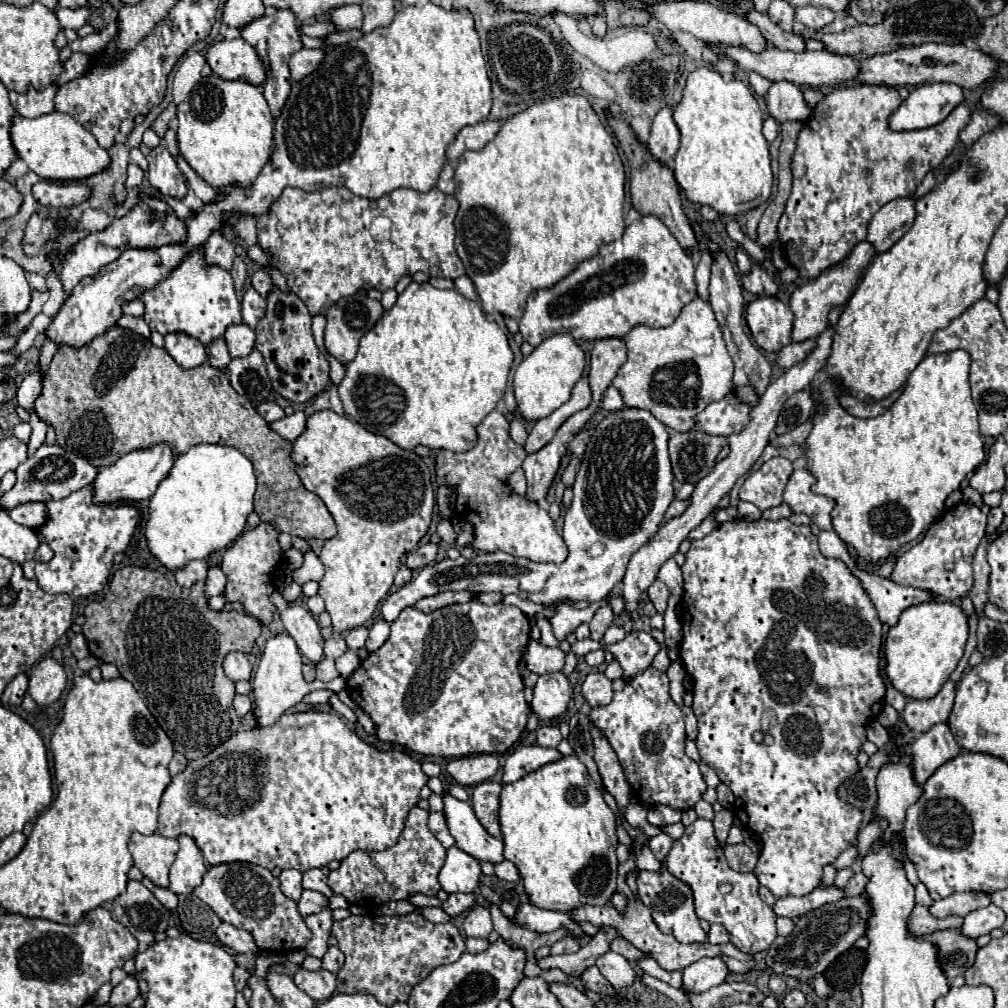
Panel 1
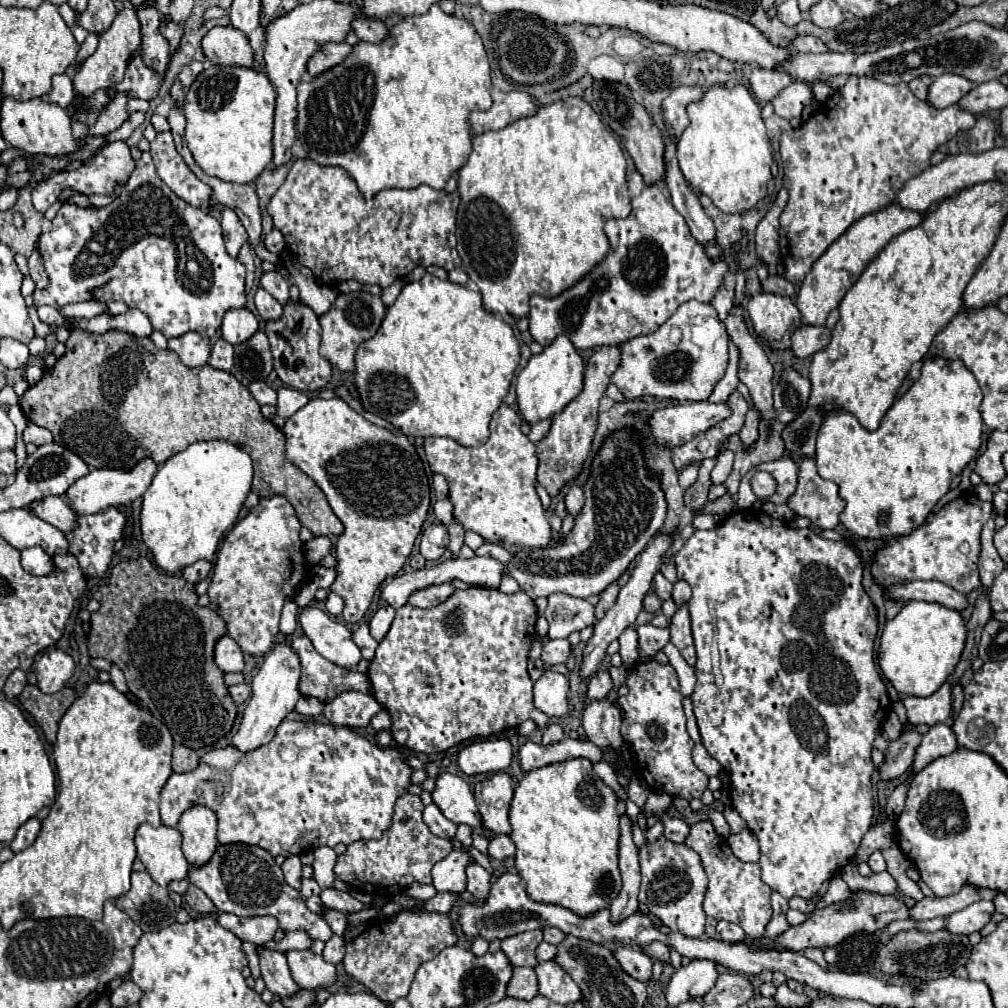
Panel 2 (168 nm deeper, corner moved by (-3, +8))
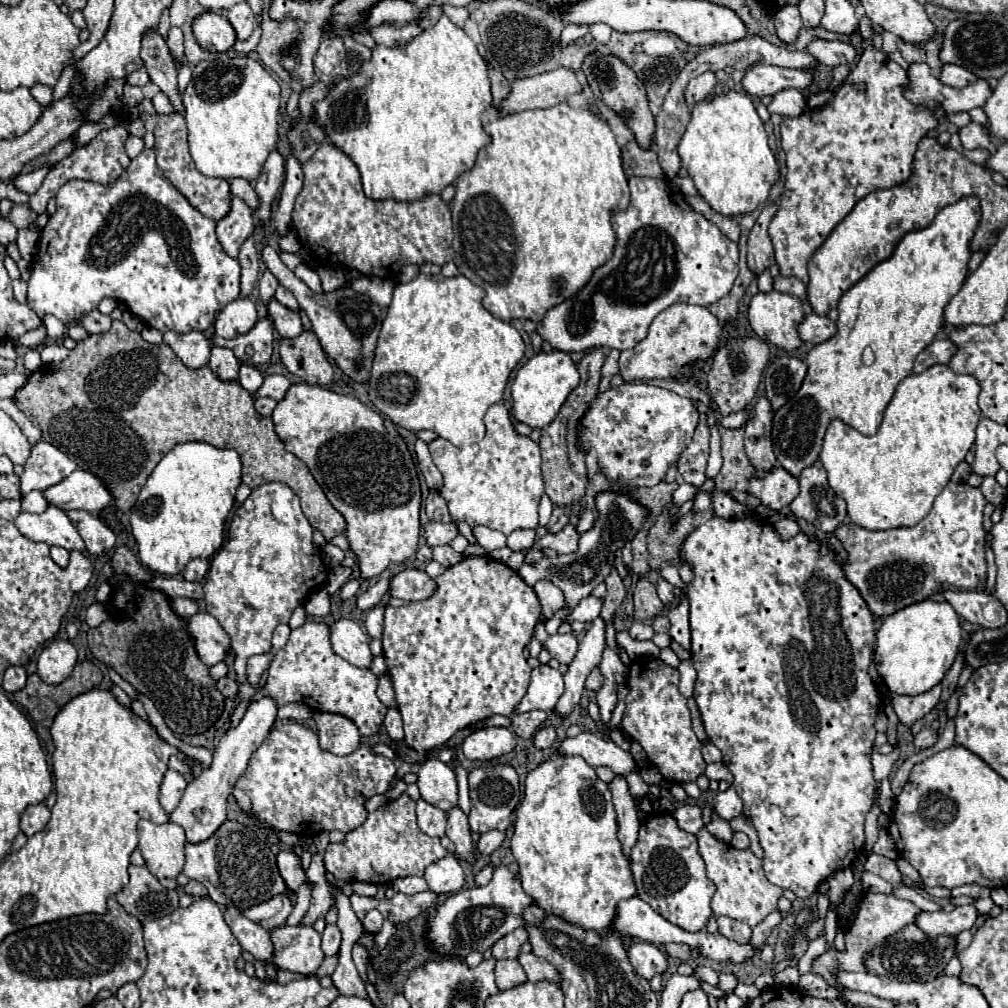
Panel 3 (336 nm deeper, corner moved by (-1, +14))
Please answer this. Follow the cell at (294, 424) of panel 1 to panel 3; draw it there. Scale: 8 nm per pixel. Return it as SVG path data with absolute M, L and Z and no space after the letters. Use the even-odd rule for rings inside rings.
M257 398L257 400L255 400L255 410L257 410L261 416L271 416L275 406L277 406L277 402L275 402L273 398Z

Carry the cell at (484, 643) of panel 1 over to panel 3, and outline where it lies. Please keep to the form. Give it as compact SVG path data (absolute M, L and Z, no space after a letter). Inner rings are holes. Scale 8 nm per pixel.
M467 558L447 568L445 574L435 578L437 592L423 602L409 602L399 608L385 610L383 626L383 658L387 676L391 678L397 708L403 716L405 744L421 750L443 746L457 730L477 724L489 716L503 714L513 720L511 730L521 738L531 738L545 722L547 712L531 710L517 714L515 706L521 702L529 688L531 666L525 660L525 646L529 644L535 624L541 616L541 604L531 586L527 586L509 566L483 558Z

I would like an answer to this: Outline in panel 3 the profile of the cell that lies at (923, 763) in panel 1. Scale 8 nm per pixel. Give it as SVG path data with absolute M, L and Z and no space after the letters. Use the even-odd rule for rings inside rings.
M923 728L917 736L915 736L915 746L917 748L931 748L939 738L939 732L933 728Z

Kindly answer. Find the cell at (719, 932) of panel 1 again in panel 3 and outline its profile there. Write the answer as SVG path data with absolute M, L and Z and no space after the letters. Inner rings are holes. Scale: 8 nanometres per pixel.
M719 916L717 924L719 924L719 932L729 940L747 942L751 938L751 928L739 920L733 920L729 916Z

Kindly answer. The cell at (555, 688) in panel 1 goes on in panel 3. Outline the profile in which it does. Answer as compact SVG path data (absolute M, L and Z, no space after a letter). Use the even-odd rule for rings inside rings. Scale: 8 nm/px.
M543 664L533 668L531 684L525 698L519 702L515 712L529 712L529 710L545 710L551 712L561 698L563 692L563 676L559 670Z

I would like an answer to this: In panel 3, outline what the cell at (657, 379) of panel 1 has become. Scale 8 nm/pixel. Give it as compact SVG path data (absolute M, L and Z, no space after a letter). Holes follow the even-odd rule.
M673 304L663 310L651 324L649 334L631 350L623 350L619 356L619 376L623 382L645 382L653 378L671 378L681 372L683 366L709 360L721 342L721 324L705 308L695 304Z

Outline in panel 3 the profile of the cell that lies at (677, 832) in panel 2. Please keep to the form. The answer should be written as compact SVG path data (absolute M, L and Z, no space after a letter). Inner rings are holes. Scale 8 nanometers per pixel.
M681 804L675 808L673 818L677 820L677 826L689 834L697 834L703 828L703 820L701 820L701 808L699 806L691 806L691 804Z

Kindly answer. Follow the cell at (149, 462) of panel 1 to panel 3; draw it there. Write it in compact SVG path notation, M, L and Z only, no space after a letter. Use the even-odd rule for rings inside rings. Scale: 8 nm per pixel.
M75 470L65 480L61 480L61 484L47 488L43 496L49 504L61 510L87 510L93 514L101 512L113 502L113 496L105 484L85 470Z

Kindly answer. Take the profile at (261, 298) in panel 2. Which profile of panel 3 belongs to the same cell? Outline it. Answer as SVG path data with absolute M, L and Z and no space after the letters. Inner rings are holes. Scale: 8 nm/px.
M271 298L267 302L267 312L273 318L273 324L275 324L277 332L281 334L281 338L293 338L293 336L297 336L303 330L299 314L293 312L291 308L285 308L275 298Z

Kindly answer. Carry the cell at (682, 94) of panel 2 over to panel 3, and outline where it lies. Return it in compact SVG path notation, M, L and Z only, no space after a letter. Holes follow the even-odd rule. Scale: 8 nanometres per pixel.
M705 72L697 78L693 78L689 84L687 84L687 90L685 90L685 102L687 106L707 98L715 88L715 74L713 72Z

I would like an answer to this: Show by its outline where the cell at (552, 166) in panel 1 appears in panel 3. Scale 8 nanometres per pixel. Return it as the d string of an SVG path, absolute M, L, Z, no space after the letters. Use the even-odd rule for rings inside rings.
M561 102L547 110L525 110L525 112L509 114L509 116L499 116L499 118L487 122L483 128L491 136L491 142L485 148L481 148L481 152L477 154L475 166L471 170L463 172L455 182L457 190L455 190L455 198L453 198L453 206L451 206L453 230L455 230L455 238L453 238L455 264L465 278L469 278L471 282L475 282L477 286L481 286L487 292L487 296L483 298L483 306L495 318L501 318L501 320L525 318L525 320L539 322L543 318L545 310L549 310L551 306L577 294L587 284L593 270L599 268L601 264L605 264L609 260L609 256L613 256L615 232L613 232L609 220L611 220L611 214L625 210L629 204L627 176L621 168L621 148L619 148L611 128L603 120L599 120L587 108L571 108L567 102Z

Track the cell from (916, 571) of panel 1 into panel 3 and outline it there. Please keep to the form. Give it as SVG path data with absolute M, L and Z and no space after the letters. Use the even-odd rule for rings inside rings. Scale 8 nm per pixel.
M949 482L945 490L935 498L931 512L911 528L893 528L883 532L871 532L861 526L845 524L835 530L835 536L843 542L849 562L843 566L847 580L859 590L873 616L889 616L899 608L921 602L943 588L959 590L985 590L987 566L985 566L985 530L983 530L983 508L987 500L979 488L965 482Z

